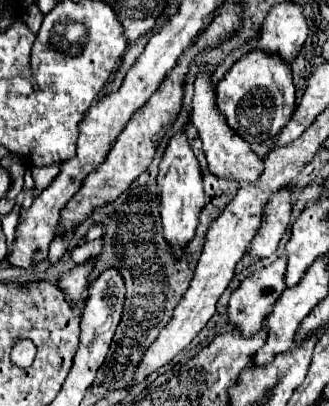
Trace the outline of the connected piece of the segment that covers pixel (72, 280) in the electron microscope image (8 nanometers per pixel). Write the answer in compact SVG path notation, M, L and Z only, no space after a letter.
M88 258L84 264L78 264L74 266L70 272L64 272L58 276L56 280L56 286L68 296L70 300L70 306L72 308L78 308L80 304L86 304L86 292L88 292L88 286L90 286L90 272L94 268L94 260Z

